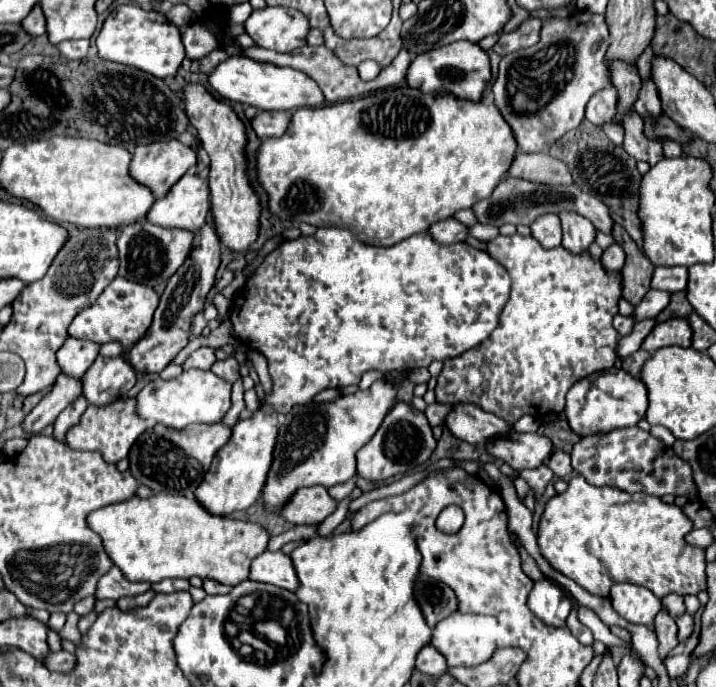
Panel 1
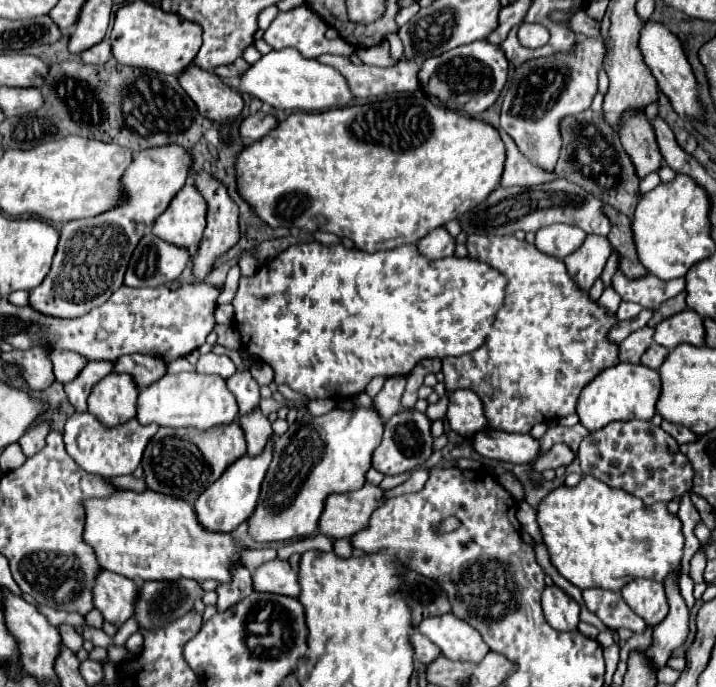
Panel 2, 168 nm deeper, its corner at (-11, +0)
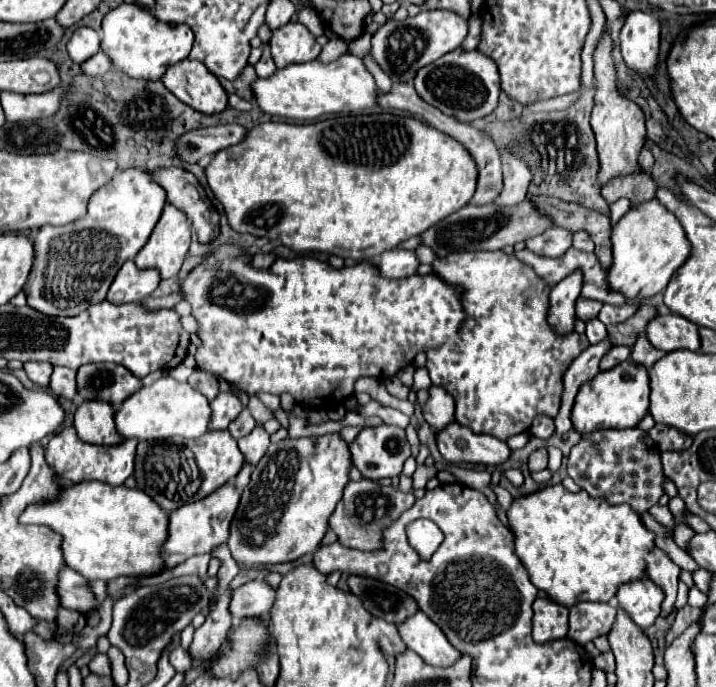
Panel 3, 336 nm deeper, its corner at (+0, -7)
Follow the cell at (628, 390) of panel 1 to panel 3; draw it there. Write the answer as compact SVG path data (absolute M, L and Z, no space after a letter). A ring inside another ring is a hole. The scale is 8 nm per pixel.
M634 360L620 362L618 366L598 372L596 378L586 382L574 400L572 408L572 424L580 434L590 434L604 428L634 428L646 416L650 406L650 386L648 386L648 372L642 364Z

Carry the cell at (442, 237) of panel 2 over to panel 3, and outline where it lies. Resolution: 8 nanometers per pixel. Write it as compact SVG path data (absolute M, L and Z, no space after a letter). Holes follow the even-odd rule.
M388 250L382 254L382 260L378 264L378 272L384 278L406 278L412 276L418 268L418 260L412 250Z

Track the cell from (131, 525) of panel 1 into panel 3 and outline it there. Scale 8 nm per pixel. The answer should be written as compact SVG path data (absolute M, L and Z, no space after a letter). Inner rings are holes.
M80 482L64 488L56 498L30 504L20 514L20 524L48 526L62 536L62 556L68 568L88 580L114 580L118 576L152 576L162 570L160 546L168 536L168 514L140 490Z

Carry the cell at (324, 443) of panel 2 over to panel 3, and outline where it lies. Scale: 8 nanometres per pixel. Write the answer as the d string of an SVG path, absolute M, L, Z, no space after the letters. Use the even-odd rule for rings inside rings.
M338 434L318 438L286 438L270 444L264 458L252 470L236 516L230 524L228 546L232 558L246 568L294 562L314 552L326 530L328 518L342 498L352 466L346 442Z

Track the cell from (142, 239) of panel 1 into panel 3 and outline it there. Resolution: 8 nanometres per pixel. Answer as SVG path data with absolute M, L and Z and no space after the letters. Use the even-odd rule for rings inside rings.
M130 260L126 262L120 272L116 274L106 300L110 304L128 304L128 302L138 302L146 296L150 296L160 282L158 270L138 270L136 264Z

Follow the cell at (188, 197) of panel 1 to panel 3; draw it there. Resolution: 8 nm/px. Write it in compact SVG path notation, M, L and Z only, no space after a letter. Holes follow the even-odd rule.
M166 204L150 240L134 258L136 266L156 268L162 280L176 276L190 248L190 236L192 232L186 214L172 204Z

